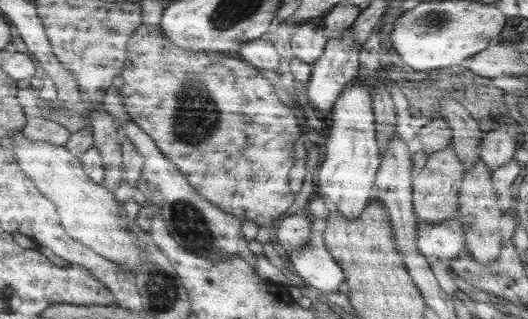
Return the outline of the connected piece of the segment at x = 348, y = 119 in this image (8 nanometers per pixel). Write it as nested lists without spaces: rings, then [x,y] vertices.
[[[350,82],[349,86],[343,88],[338,98],[334,101],[331,114],[326,119],[326,154],[319,163],[314,176],[316,194],[323,198],[325,206],[329,211],[338,210],[348,220],[356,218],[371,198],[371,186],[375,179],[378,167],[381,163],[381,150],[376,140],[375,118],[373,115],[373,95],[362,83]]]

